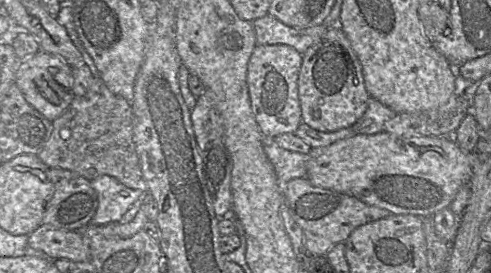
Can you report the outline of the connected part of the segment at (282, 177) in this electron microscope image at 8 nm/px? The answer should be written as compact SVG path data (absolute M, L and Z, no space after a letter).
M272 138L264 139L264 151L281 185L294 178L306 178L309 155L283 149Z

